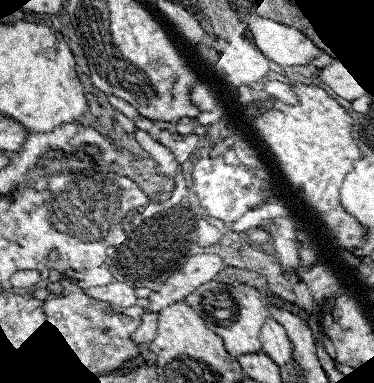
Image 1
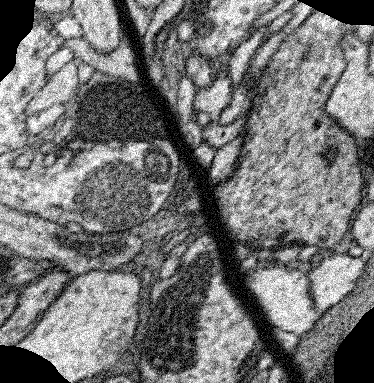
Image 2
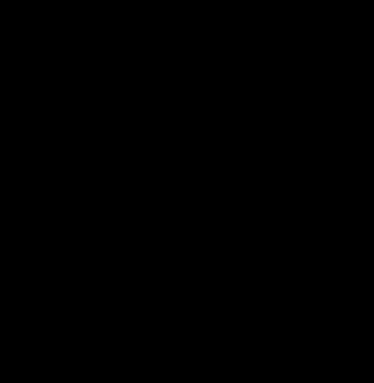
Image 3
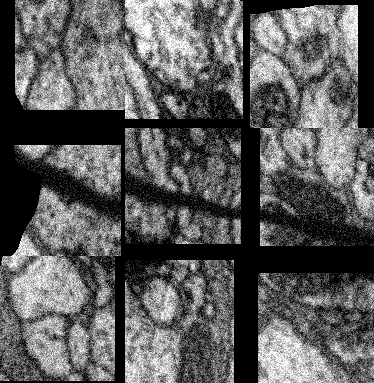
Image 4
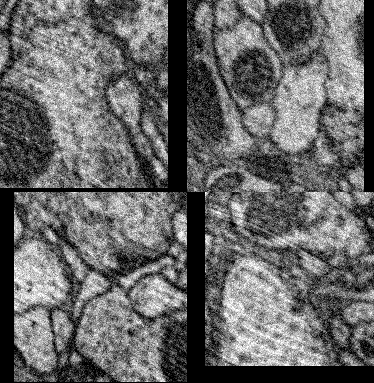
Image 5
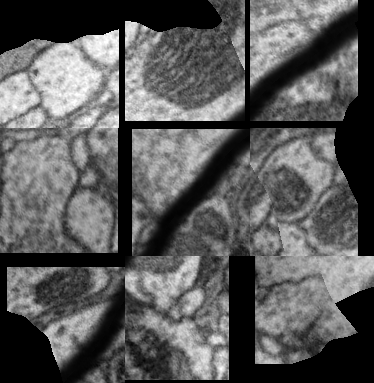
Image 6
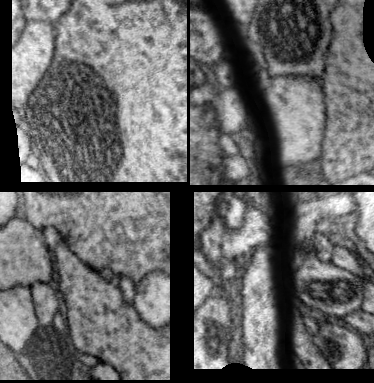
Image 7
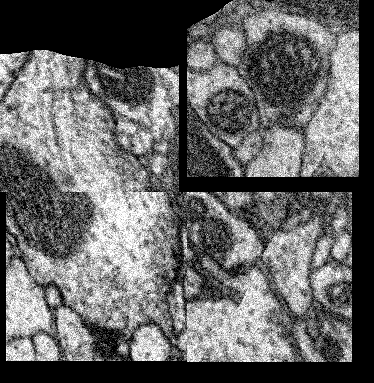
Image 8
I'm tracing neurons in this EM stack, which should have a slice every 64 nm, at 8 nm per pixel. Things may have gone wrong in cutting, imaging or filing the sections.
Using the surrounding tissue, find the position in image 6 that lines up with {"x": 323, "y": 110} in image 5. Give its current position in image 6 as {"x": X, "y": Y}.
{"x": 312, "y": 279}

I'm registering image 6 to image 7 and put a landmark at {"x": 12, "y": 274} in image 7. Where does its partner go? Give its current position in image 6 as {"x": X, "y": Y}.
{"x": 50, "y": 81}

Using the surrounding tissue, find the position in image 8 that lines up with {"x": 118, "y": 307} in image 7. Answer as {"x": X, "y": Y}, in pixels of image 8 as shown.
{"x": 114, "y": 352}

